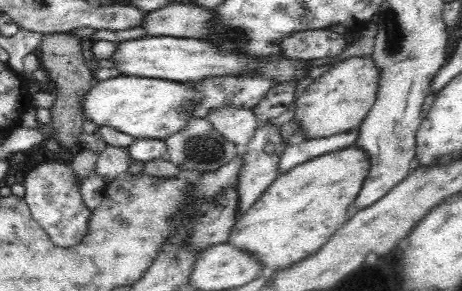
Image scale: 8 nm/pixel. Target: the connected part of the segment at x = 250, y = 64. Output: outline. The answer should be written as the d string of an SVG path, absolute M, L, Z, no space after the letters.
M144 37L134 40L124 40L116 43L116 50L110 58L121 76L136 78L153 78L154 80L167 80L168 82L196 82L210 76L238 76L248 72L259 72L266 77L278 81L299 80L308 70L304 67L304 60L278 59L270 62L259 62L252 57L244 57L238 53L222 53L214 44L202 43L198 39L171 38L171 37Z

